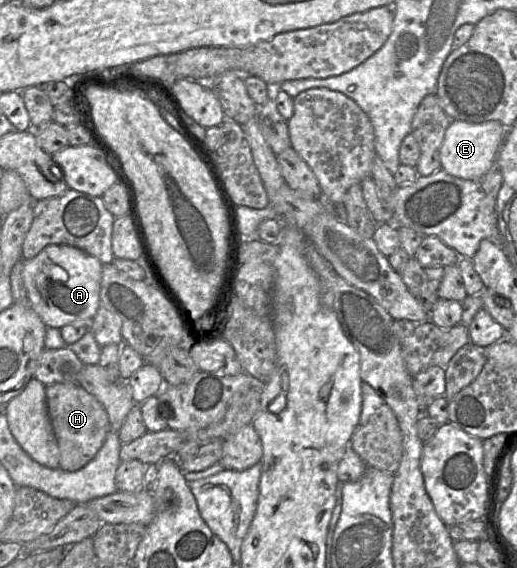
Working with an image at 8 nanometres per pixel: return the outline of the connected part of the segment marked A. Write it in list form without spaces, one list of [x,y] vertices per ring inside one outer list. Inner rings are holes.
[[[51,244],[34,258],[23,261],[22,276],[30,307],[47,327],[61,329],[75,321],[91,321],[94,318],[100,307],[103,264],[99,259],[73,246]]]

